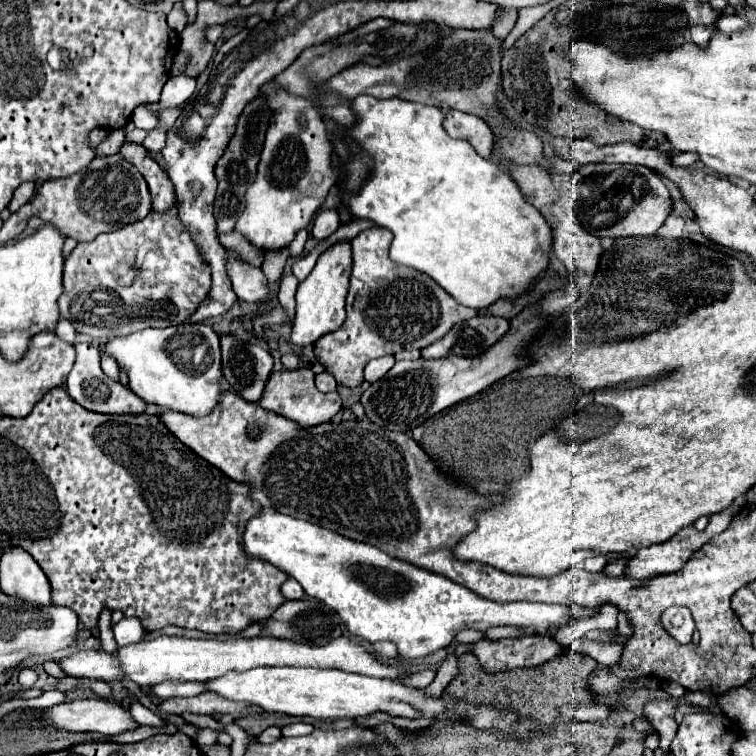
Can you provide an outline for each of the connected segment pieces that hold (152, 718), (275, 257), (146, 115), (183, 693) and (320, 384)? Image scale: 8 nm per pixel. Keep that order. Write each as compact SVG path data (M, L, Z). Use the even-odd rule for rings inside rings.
M138 700L133 701L130 705L130 712L137 719L137 723L141 725L153 725L153 727L159 727L163 723L163 719L159 719L155 713L151 713L147 707L143 707Z
M283 247L283 249L271 249L267 251L265 255L265 263L261 265L261 269L265 269L265 275L269 279L269 283L279 283L281 281L281 275L283 275L283 267L285 267L285 261L289 259L289 249Z
M139 105L139 107L133 111L131 121L135 123L135 127L145 129L145 131L151 131L151 129L157 127L157 111L151 111L151 109Z
M165 681L153 687L153 693L159 699L171 699L171 697L195 697L205 691L205 683L201 681Z
M319 373L319 375L315 375L315 387L321 393L329 393L329 391L333 391L337 387L337 383L329 373Z

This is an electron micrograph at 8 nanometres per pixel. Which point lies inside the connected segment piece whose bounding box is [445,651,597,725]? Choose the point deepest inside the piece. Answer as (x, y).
(537, 691)

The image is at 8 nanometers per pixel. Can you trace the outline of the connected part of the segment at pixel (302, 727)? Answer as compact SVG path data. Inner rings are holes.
M298 722L282 727L281 733L283 737L297 737L308 735L313 732L313 729L311 724Z

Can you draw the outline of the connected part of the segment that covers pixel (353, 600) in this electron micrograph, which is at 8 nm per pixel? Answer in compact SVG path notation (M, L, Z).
M261 511L259 517L253 517L247 523L245 551L253 557L261 557L273 563L275 567L285 571L289 577L295 577L307 595L319 599L321 603L325 603L327 607L339 613L339 617L343 619L351 635L365 641L383 641L383 639L393 641L403 659L419 659L419 657L429 655L431 651L443 649L453 641L455 633L463 629L485 631L497 625L517 625L517 627L533 625L537 627L537 633L553 635L557 629L567 625L573 617L593 617L597 613L597 611L585 611L585 609L571 609L563 605L543 605L543 603L525 603L525 601L501 605L495 601L487 601L443 575L437 575L433 571L415 567L407 561L389 557L387 553L383 553L381 549L369 543L347 539L315 523L301 521L289 515L281 515L281 513L271 515L269 511Z

